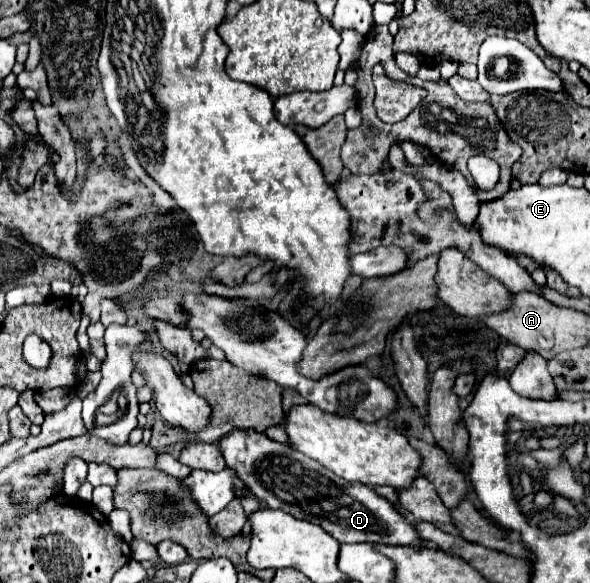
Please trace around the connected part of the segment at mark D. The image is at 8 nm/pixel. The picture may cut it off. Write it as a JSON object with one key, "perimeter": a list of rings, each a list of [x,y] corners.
{"perimeter":[[[232,429],[228,437],[218,441],[226,465],[236,471],[246,489],[264,505],[290,513],[292,517],[320,525],[340,543],[384,543],[420,547],[412,523],[408,523],[384,497],[376,495],[368,485],[348,483],[324,469],[320,463],[304,457],[288,443],[268,439],[254,429]]]}

